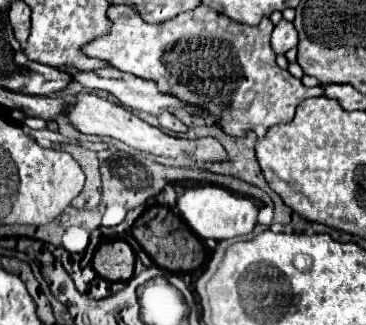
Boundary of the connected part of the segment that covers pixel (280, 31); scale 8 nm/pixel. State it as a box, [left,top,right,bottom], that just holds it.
[272,20,298,54]

